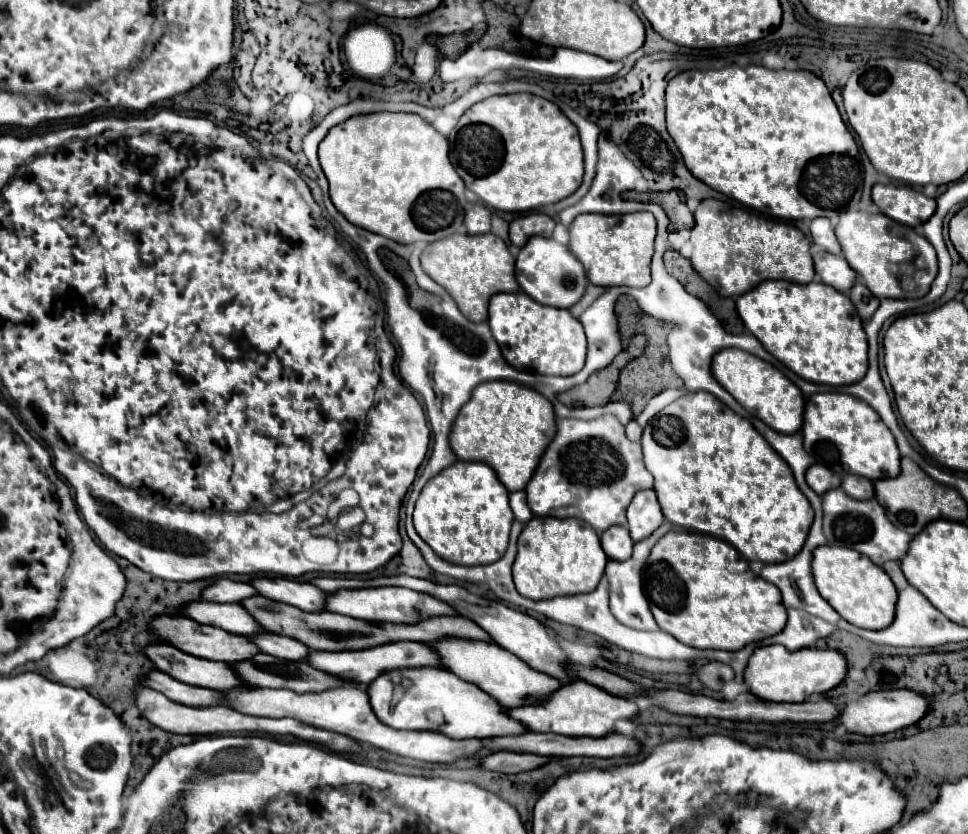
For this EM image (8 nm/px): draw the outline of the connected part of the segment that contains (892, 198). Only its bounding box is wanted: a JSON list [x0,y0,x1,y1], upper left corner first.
[872,185,936,227]

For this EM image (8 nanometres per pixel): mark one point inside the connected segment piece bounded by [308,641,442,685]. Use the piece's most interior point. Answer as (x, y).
(365, 666)

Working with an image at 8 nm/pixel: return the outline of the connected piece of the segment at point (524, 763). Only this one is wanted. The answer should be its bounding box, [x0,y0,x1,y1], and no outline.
[482,751,552,773]

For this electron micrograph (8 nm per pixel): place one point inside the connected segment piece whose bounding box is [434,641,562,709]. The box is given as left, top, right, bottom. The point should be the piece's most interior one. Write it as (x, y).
(516, 684)

